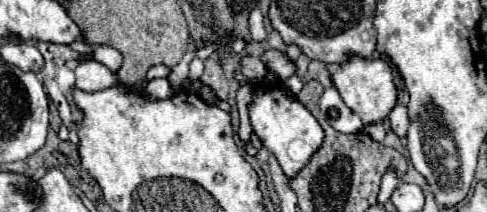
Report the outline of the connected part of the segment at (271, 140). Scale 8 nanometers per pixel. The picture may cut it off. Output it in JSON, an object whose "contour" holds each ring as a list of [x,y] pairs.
{"contour":[[[274,81],[270,85],[256,85],[254,87],[254,101],[250,105],[250,119],[252,119],[252,129],[260,137],[262,145],[278,159],[284,175],[296,177],[298,171],[310,161],[310,157],[318,151],[324,131],[316,117],[294,97],[290,97],[280,81]]]}

